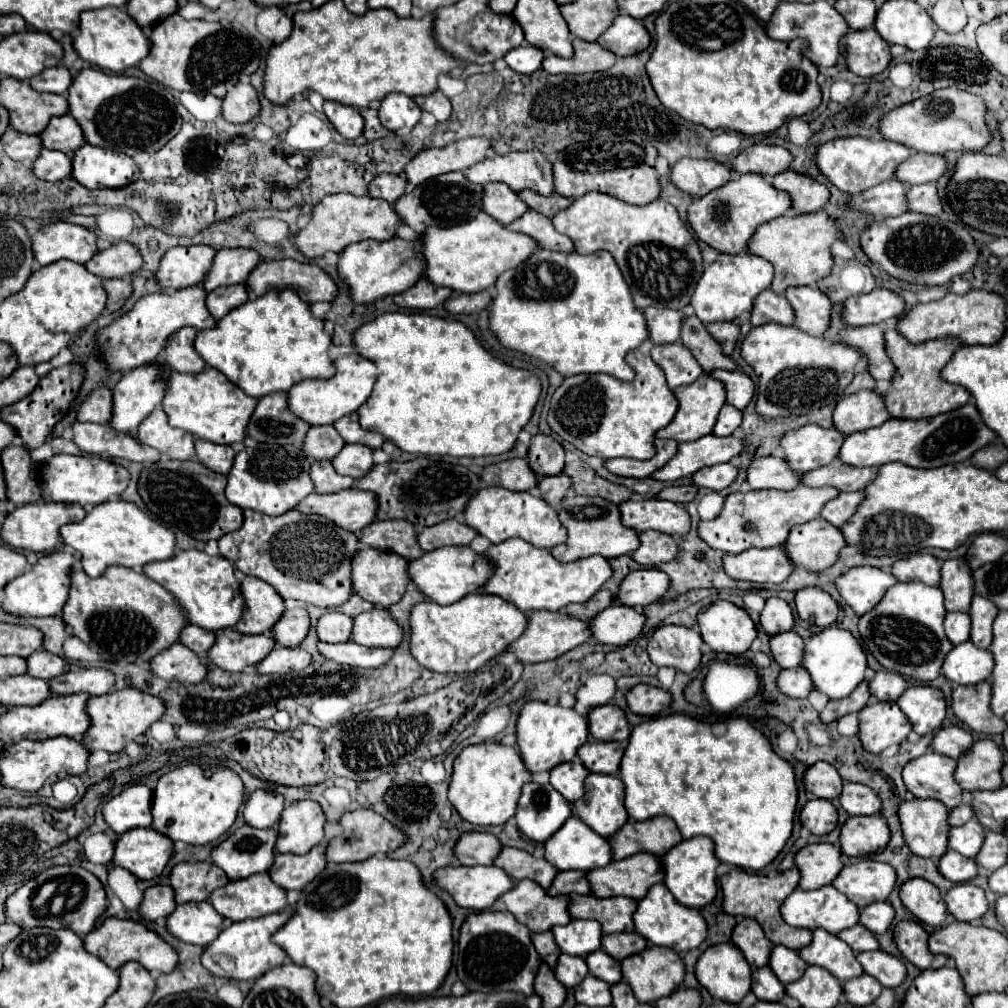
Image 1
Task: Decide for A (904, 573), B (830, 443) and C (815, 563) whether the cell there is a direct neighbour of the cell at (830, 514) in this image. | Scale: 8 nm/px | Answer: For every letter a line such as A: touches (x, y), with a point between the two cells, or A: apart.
A: apart
B: apart
C: touches (828, 521)

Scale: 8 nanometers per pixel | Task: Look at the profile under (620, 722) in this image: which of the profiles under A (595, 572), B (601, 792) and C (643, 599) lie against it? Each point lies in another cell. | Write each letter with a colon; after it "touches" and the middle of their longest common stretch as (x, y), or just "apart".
A: apart
B: apart
C: apart

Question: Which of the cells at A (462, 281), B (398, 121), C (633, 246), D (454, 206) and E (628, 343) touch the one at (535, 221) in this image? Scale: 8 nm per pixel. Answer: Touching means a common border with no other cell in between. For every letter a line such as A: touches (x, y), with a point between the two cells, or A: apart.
A: touches (524, 233)
B: apart
C: touches (563, 234)
D: apart
E: touches (556, 251)

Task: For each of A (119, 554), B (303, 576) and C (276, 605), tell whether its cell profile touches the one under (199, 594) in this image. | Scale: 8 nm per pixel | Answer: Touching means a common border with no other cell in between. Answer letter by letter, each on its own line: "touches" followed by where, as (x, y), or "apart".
A: touches (157, 560)
B: touches (229, 561)
C: touches (243, 602)

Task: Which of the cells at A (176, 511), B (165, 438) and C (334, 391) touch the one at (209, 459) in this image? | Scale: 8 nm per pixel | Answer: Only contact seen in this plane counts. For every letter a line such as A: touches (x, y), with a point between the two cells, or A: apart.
A: touches (209, 468)
B: touches (194, 449)
C: apart

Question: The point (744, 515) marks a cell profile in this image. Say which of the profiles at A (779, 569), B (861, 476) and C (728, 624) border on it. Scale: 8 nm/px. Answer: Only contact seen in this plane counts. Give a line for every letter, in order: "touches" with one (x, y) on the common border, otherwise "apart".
A: touches (751, 547)
B: touches (820, 486)
C: apart

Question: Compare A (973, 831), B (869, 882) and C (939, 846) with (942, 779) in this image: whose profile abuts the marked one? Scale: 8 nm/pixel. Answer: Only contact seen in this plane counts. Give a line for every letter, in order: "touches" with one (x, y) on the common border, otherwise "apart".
A: apart
B: apart
C: touches (935, 799)

